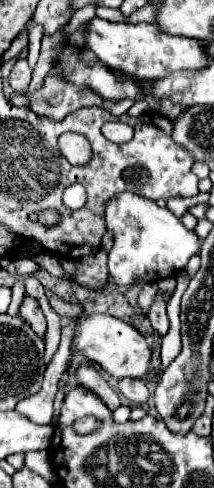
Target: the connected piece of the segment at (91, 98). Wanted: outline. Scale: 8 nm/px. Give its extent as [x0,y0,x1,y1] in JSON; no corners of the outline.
[31,68,133,122]

